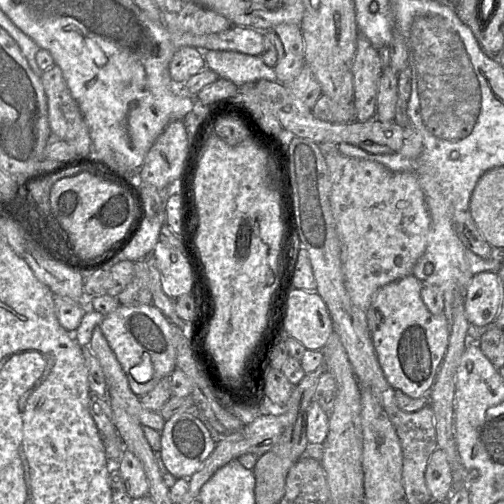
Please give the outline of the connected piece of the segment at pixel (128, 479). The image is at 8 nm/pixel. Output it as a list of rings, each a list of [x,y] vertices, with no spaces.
[[[125,448],[119,462],[119,471],[128,495],[132,499],[149,495],[149,481],[139,458]]]

